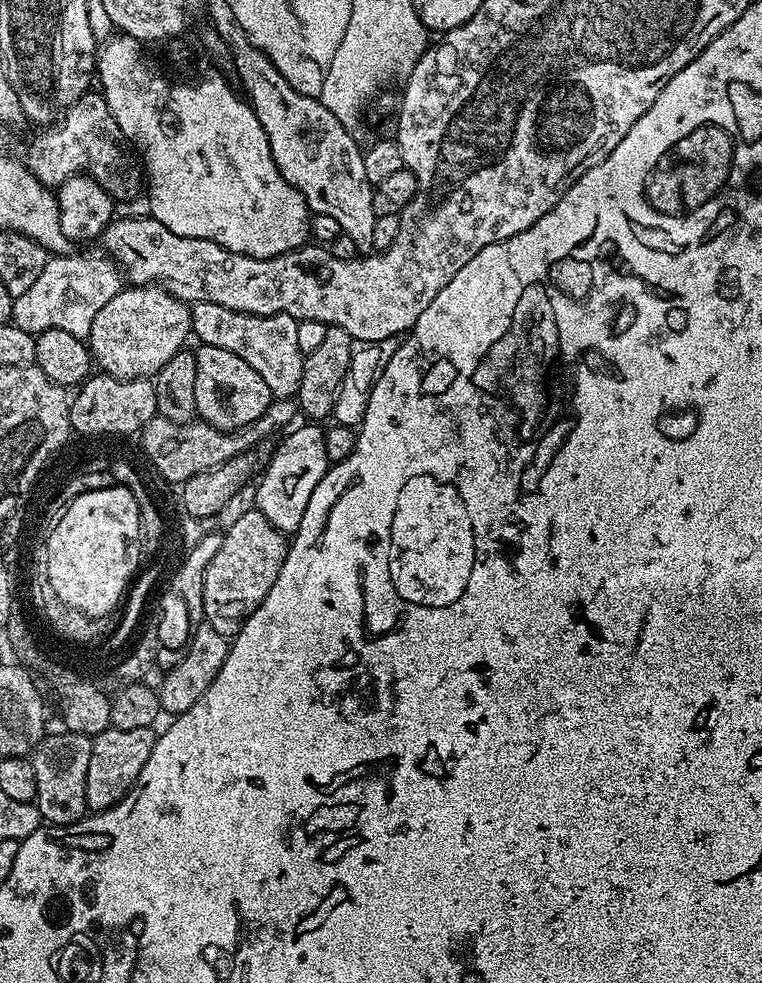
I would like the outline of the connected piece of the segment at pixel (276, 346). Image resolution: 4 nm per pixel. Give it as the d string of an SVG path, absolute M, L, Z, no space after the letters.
M209 300L191 305L193 337L197 336L200 344L209 344L230 350L242 358L258 374L262 374L262 382L270 386L273 397L295 397L298 386L302 382L302 366L305 356L298 350L298 326L300 321L290 314L279 312L273 316L251 316L238 310L230 310L226 306L218 306Z

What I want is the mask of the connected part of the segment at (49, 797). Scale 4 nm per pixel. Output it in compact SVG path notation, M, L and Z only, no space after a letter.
M67 730L60 734L49 733L41 740L31 755L34 778L37 783L34 801L41 819L53 827L76 824L87 815L86 773L90 764L92 739L86 735Z

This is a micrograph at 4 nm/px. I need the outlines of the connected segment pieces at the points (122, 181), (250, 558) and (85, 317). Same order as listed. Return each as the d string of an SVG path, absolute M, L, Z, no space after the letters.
M89 90L55 122L41 127L28 144L28 169L47 188L59 189L71 176L89 172L116 202L127 202L142 192L142 168L138 156L125 140L118 122L110 114L103 95Z
M255 510L242 514L238 522L223 529L222 546L218 554L210 558L210 566L206 566L202 586L204 620L214 626L218 634L235 636L248 615L270 594L270 586L274 586L274 578L278 578L278 570L282 570L289 543L285 533L270 526L263 514Z
M100 250L93 256L76 255L56 254L49 258L46 270L38 274L34 286L13 299L11 323L33 334L57 328L87 338L90 326L94 326L94 314L120 293L122 269L111 256Z

